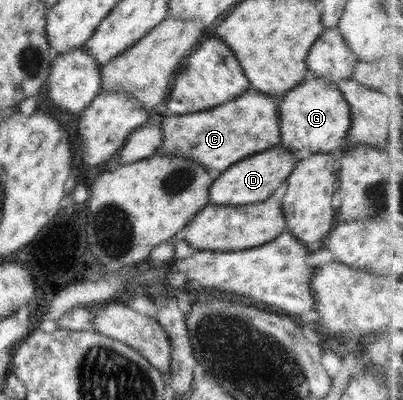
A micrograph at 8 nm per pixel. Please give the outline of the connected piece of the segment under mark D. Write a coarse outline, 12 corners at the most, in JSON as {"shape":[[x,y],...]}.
{"shape":[[276,146],[214,175],[209,205],[270,199],[302,153]]}

